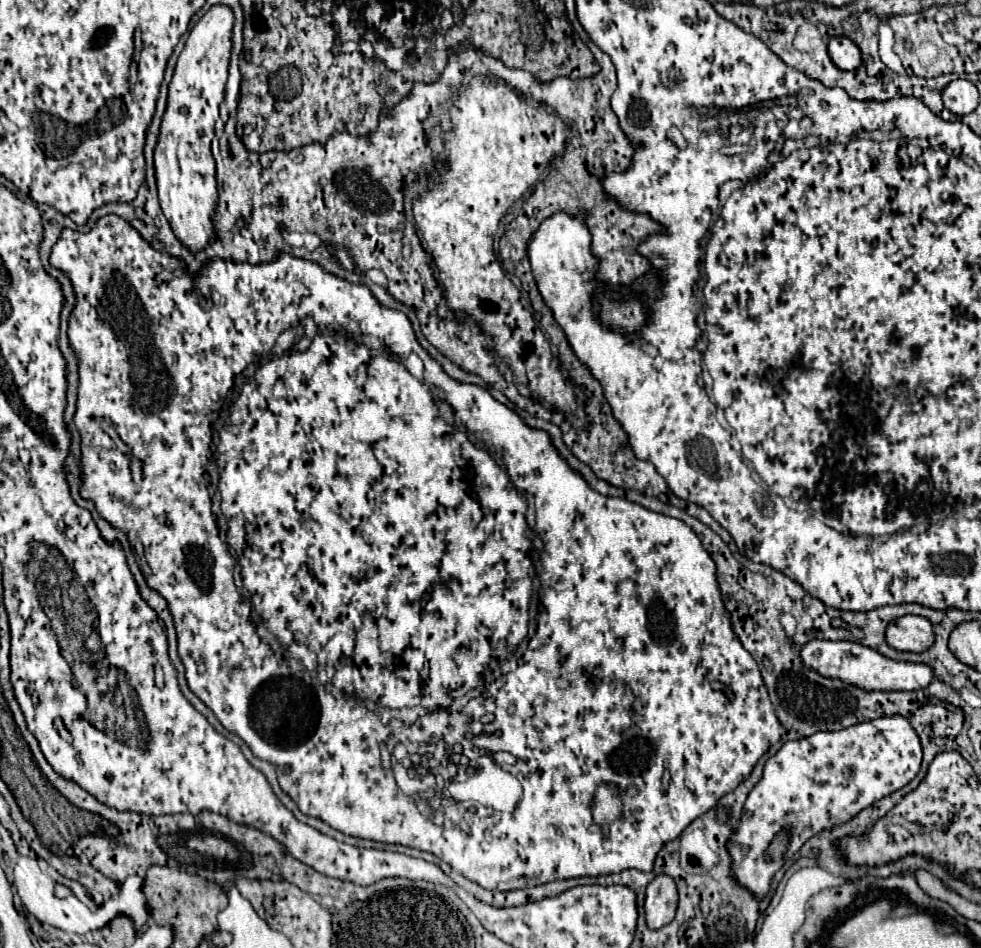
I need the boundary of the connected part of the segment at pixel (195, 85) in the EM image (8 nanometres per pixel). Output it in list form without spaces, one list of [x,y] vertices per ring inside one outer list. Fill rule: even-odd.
[[[214,4],[190,30],[190,36],[176,62],[176,70],[168,88],[168,108],[160,126],[160,138],[154,152],[162,212],[168,218],[176,238],[190,252],[200,252],[218,238],[212,222],[218,202],[218,184],[210,142],[214,138],[218,106],[224,100],[224,86],[228,78],[232,50],[232,26],[232,8],[224,4]]]

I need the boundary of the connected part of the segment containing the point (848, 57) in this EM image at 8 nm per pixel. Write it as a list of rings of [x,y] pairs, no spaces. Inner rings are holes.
[[[836,36],[828,42],[828,54],[840,70],[856,70],[862,64],[860,48],[844,36]]]

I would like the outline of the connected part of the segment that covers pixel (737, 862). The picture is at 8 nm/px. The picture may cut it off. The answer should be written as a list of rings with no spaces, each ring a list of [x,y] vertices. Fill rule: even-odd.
[[[904,716],[878,718],[838,732],[816,732],[808,738],[786,742],[764,766],[762,780],[752,788],[744,802],[742,816],[728,840],[732,856],[732,878],[744,886],[756,900],[764,900],[774,874],[818,832],[848,822],[872,802],[906,786],[920,770],[922,746],[918,734]]]

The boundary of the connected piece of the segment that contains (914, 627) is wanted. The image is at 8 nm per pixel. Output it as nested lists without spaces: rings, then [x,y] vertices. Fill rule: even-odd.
[[[902,616],[886,628],[886,642],[894,650],[924,652],[934,644],[934,628],[928,618]]]

